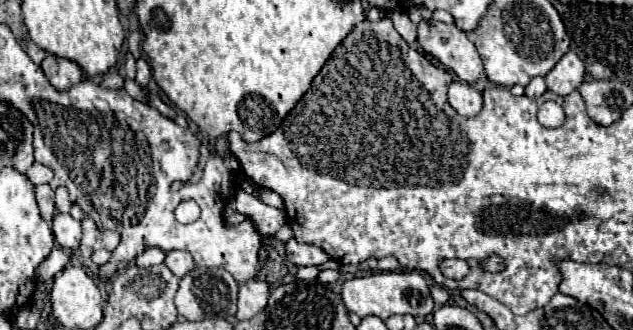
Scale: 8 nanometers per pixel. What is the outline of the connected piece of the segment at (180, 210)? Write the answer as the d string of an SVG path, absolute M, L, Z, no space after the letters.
M185 201L175 209L175 219L179 223L193 223L199 217L199 207L193 201Z

